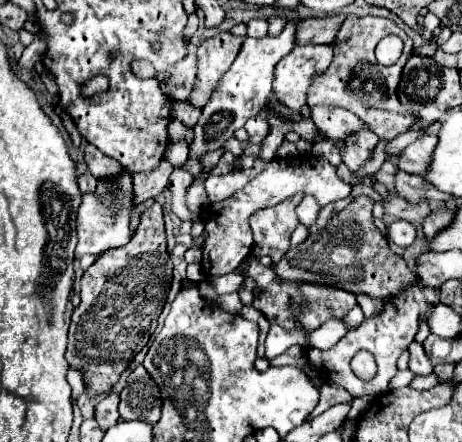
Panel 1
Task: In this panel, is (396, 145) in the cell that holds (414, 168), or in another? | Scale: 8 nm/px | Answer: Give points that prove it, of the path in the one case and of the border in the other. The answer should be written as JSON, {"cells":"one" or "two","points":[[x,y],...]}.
{"cells":"two","points":[[399,155],[406,146],[409,146],[413,141],[429,132]]}

